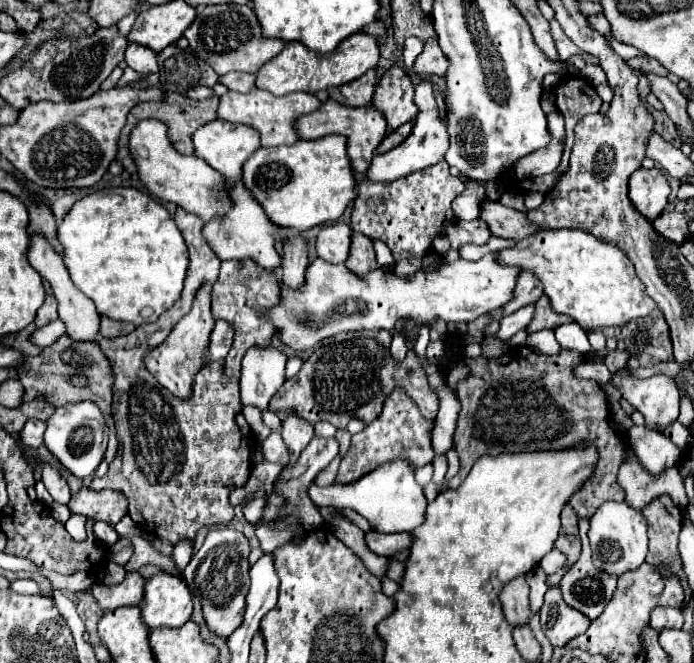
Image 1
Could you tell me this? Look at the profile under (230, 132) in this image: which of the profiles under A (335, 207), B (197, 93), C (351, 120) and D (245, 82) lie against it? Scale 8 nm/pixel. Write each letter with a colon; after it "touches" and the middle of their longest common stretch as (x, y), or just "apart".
A: touches (246, 160)
B: apart
C: apart
D: apart

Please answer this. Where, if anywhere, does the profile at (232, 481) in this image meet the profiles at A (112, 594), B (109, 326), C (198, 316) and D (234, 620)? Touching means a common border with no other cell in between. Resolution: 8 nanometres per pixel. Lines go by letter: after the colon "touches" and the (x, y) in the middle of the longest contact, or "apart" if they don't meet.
A: apart
B: touches (113, 337)
C: touches (163, 341)
D: touches (217, 526)

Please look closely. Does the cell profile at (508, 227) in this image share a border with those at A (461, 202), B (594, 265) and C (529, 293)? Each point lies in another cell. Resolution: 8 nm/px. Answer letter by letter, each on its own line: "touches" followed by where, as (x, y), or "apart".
A: touches (480, 207)
B: touches (529, 235)
C: apart

